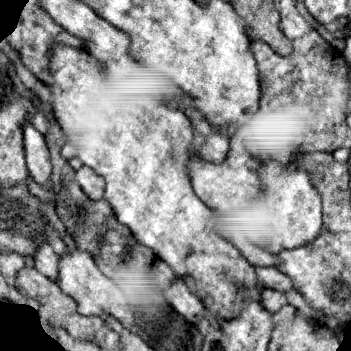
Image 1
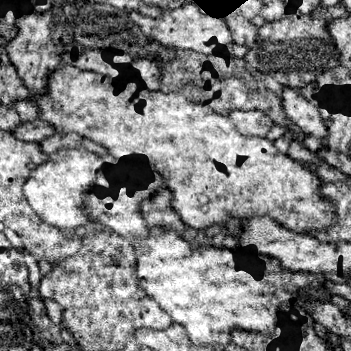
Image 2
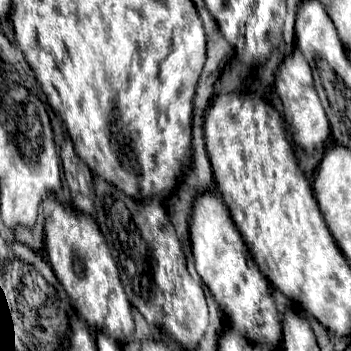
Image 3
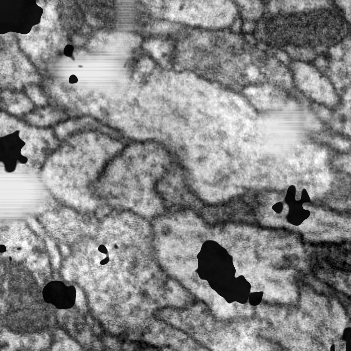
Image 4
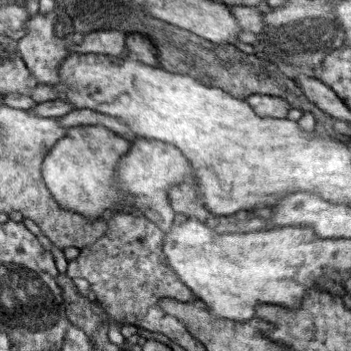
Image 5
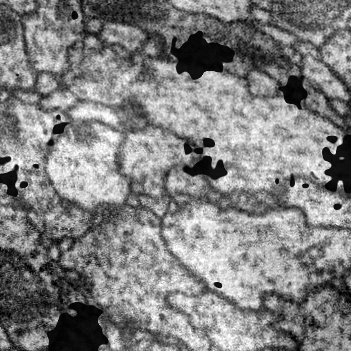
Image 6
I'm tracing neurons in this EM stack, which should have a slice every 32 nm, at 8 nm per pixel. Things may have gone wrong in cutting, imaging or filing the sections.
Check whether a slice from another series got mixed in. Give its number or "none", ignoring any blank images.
3

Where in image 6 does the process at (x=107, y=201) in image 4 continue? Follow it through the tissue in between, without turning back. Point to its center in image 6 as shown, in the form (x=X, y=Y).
(x=146, y=155)

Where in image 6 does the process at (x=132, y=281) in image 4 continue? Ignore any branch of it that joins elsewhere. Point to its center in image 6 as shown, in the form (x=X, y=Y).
(x=125, y=262)

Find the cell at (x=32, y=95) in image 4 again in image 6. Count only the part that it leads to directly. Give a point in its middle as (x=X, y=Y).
(x=46, y=83)

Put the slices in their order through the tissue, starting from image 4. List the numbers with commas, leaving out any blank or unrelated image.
4, 2, 5, 1, 6

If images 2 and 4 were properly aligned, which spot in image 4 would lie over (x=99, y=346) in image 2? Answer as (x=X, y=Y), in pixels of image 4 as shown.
(x=124, y=328)

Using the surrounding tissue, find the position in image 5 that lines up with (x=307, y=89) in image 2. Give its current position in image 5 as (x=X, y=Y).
(x=317, y=70)

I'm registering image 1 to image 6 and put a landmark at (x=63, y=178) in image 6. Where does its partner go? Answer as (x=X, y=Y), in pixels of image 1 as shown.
(x=309, y=210)

